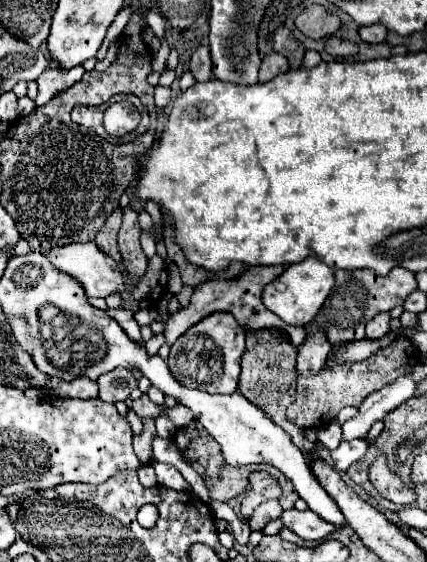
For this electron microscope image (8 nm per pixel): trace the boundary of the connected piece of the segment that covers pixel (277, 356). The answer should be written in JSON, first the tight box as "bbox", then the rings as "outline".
{"bbox":[239,330,317,452],"outline":[[[253,330],[247,334],[247,350],[241,358],[241,376],[239,376],[239,394],[243,394],[251,404],[259,406],[273,418],[275,424],[279,424],[285,432],[289,432],[291,440],[303,450],[311,452],[317,448],[317,442],[309,442],[303,434],[303,428],[295,426],[285,418],[287,406],[295,401],[297,370],[295,370],[295,356],[297,348],[287,340],[281,340],[279,336],[271,332],[259,334],[259,330]]]}

